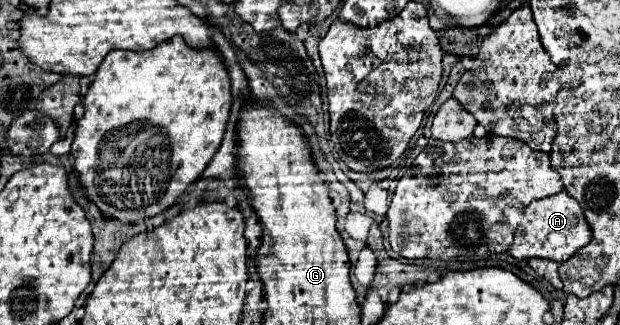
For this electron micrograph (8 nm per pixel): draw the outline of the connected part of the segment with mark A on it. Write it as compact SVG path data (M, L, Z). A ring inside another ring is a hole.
M558 192L554 196L534 200L526 210L524 218L516 230L514 244L510 246L510 256L518 260L530 260L530 258L548 258L554 262L568 260L578 248L586 246L592 240L592 230L578 206L578 202L568 196L568 192Z

